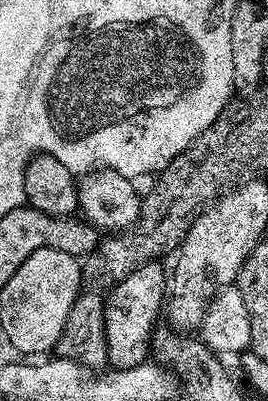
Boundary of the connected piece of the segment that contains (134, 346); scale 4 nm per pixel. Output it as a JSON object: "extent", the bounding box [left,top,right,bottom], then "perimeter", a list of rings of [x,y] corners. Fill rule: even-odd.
{"extent":[104,262,168,369],"perimeter":[[[155,262],[132,270],[132,274],[109,289],[105,297],[104,334],[108,346],[106,358],[111,369],[140,366],[151,359],[154,330],[168,296],[168,272],[162,266]]]}

